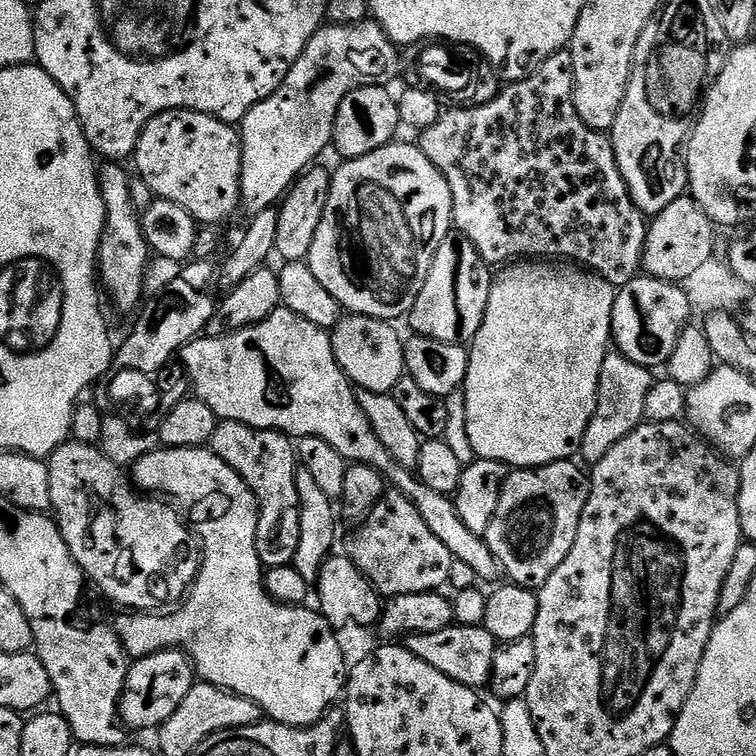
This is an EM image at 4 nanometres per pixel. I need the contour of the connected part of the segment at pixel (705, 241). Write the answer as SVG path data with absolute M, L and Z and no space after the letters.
M691 195L679 196L666 210L651 221L644 243L642 268L645 273L659 280L683 282L694 270L699 270L716 252L716 232L712 219L702 210Z

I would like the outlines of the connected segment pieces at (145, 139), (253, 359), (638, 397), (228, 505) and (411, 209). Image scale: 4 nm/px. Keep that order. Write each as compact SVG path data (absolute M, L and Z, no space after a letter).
M176 108L172 112L163 112L148 123L146 127L140 132L138 138L138 146L134 153L134 161L136 160L136 168L139 179L146 182L146 186L150 186L153 197L169 200L178 206L182 206L187 212L194 217L201 225L212 226L208 224L220 224L223 220L228 220L236 212L236 207L241 207L242 193L240 190L240 171L242 170L242 150L240 149L240 134L233 125L224 124L218 118L207 116L201 112L191 112L188 108Z
M281 306L274 314L270 314L270 318L237 332L231 332L225 336L201 335L190 341L179 352L178 360L187 373L195 399L206 402L206 406L210 406L210 410L214 410L214 414L220 420L249 424L251 428L271 428L273 432L282 432L289 438L302 436L322 438L326 442L330 442L330 446L334 446L334 450L338 450L338 454L342 454L344 460L377 468L395 491L414 502L418 514L422 514L422 518L426 518L426 526L430 526L434 538L438 538L438 542L442 542L442 546L446 546L446 550L450 550L452 559L457 565L462 562L468 563L474 569L474 577L477 581L496 579L499 581L501 579L502 573L498 558L494 558L494 554L483 536L475 536L467 528L466 522L462 522L462 518L458 518L455 503L445 493L430 490L430 486L423 484L415 471L394 462L394 458L390 458L386 446L382 446L382 442L378 442L378 434L374 434L372 424L358 406L353 385L334 358L332 337L325 329L306 322L306 318Z
M609 351L602 362L602 374L598 382L598 402L594 418L590 418L590 426L586 426L586 434L582 438L578 456L585 465L597 464L622 438L626 438L637 426L645 423L646 394L650 394L650 386L654 376L649 369L630 362L630 358L621 356L619 352Z
M160 446L156 451L146 454L135 464L131 465L131 479L134 481L137 489L143 490L148 494L163 494L173 501L182 500L188 504L200 504L200 528L197 527L197 535L201 545L201 561L199 574L196 575L195 582L189 589L185 600L175 609L166 613L135 613L122 614L114 622L116 633L119 634L123 642L124 651L133 659L140 659L149 656L152 653L171 651L180 649L187 653L193 662L195 675L206 684L218 686L226 689L228 692L234 692L239 696L246 696L249 700L255 702L260 707L261 713L269 721L277 724L288 724L291 728L308 728L314 722L318 722L324 716L329 708L333 707L343 697L346 691L346 664L344 668L344 652L340 649L340 640L337 633L328 625L326 618L321 616L315 607L309 606L285 606L277 603L264 586L264 567L257 554L257 518L259 508L253 492L246 486L246 482L240 477L234 469L226 466L222 458L218 458L211 447L201 446L199 448L165 448Z
M393 142L365 156L344 160L341 165L340 169L335 169L332 172L332 186L326 214L322 218L322 226L318 226L318 234L314 234L314 246L310 246L310 254L306 262L310 266L310 270L314 270L314 278L318 278L318 282L322 282L322 286L326 286L326 290L330 290L330 294L334 294L341 309L357 316L373 316L389 322L399 321L399 316L407 317L411 313L418 294L422 294L422 286L426 286L426 278L430 274L430 266L438 254L438 246L442 246L444 239L453 231L450 186L444 175L434 166L434 162L430 162L430 158L426 158L426 154L415 143Z

